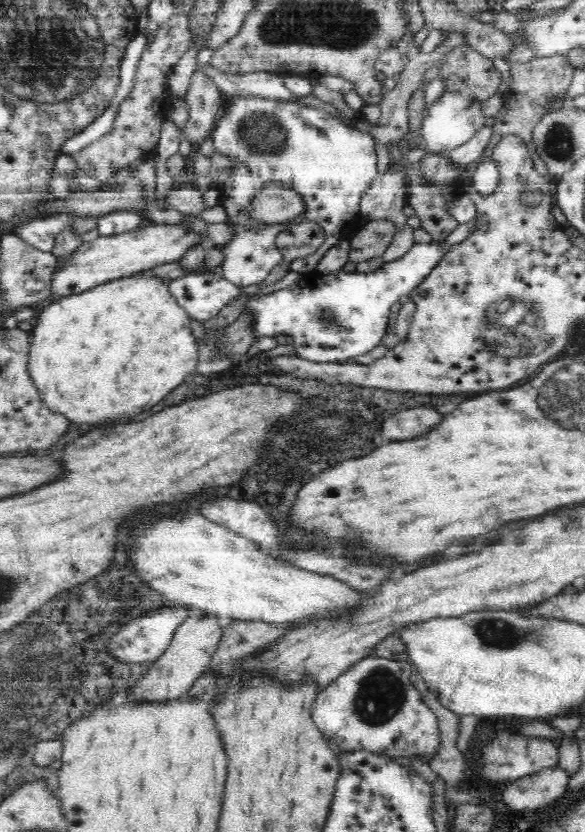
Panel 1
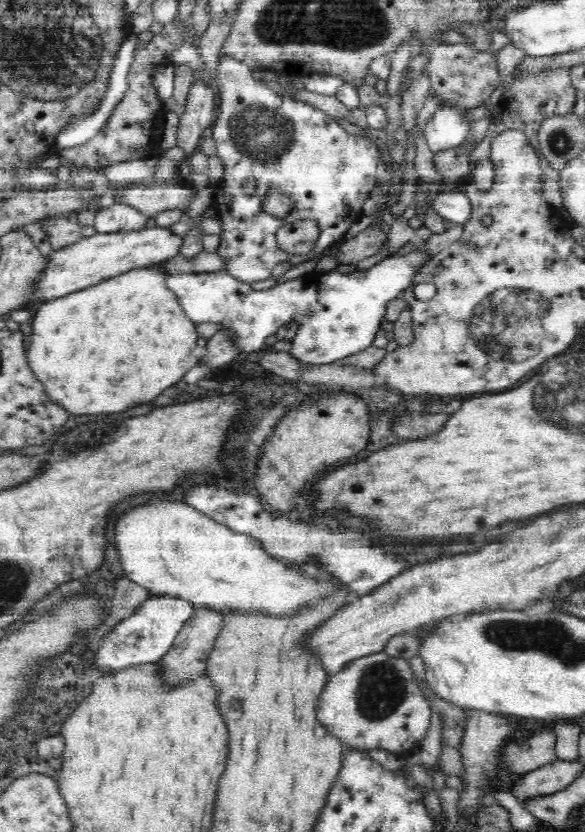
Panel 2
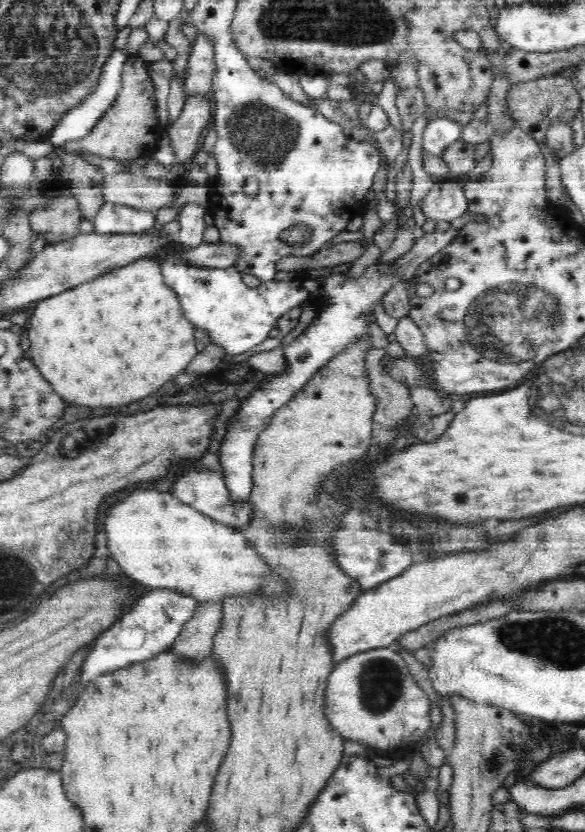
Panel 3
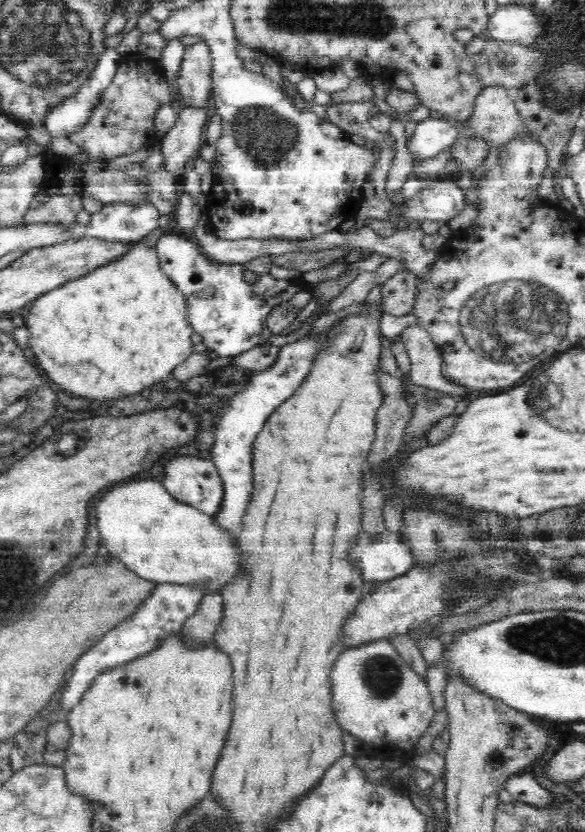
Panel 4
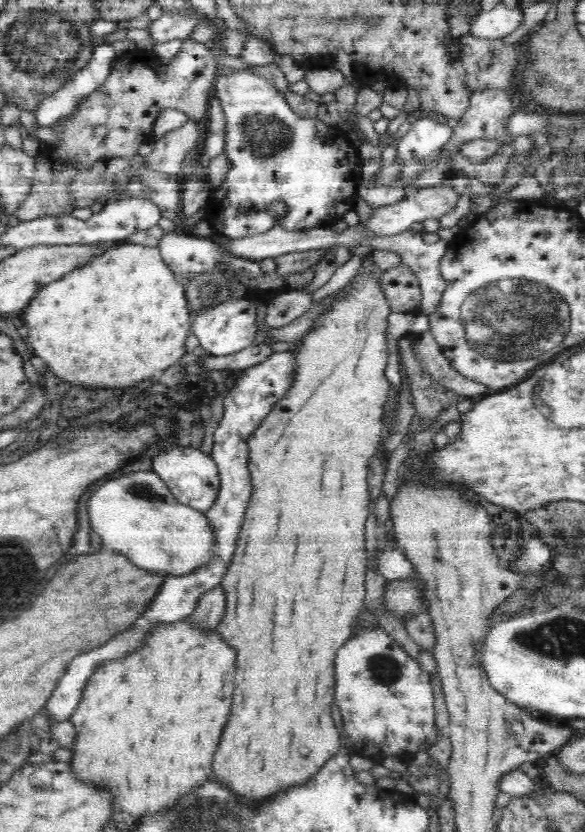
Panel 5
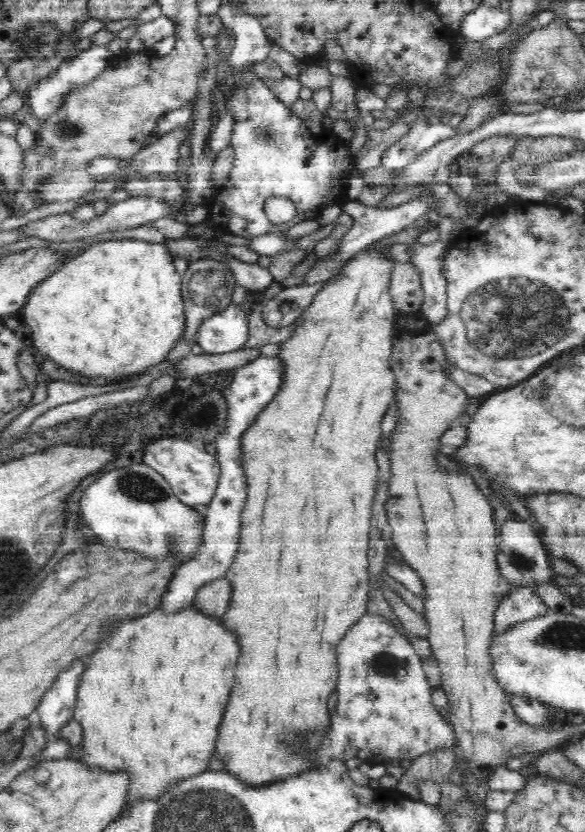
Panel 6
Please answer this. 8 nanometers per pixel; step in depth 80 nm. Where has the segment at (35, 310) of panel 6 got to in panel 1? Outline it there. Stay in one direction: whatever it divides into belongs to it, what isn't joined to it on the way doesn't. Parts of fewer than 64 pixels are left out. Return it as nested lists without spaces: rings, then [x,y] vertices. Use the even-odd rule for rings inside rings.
[[[134,273],[113,281],[105,282],[90,290],[60,297],[58,301],[51,300],[44,304],[44,308],[37,314],[36,326],[33,329],[34,340],[30,344],[29,369],[31,379],[39,393],[44,407],[54,415],[62,415],[69,424],[96,424],[96,422],[110,422],[118,418],[134,416],[140,410],[148,410],[158,400],[162,400],[172,388],[184,382],[186,374],[194,372],[199,361],[198,344],[190,329],[189,314],[178,304],[176,297],[170,292],[167,281],[148,273]]]

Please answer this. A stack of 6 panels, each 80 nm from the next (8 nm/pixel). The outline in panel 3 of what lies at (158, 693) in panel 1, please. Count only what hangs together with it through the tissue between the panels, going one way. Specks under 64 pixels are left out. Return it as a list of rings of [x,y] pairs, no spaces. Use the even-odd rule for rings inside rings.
[[[222,602],[199,603],[196,612],[185,622],[182,632],[172,644],[171,654],[177,660],[195,666],[210,658],[222,619]]]

